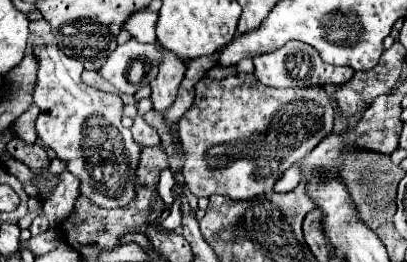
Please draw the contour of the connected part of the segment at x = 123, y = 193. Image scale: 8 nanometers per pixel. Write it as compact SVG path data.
M45 19L33 21L31 23L31 37L29 45L33 47L33 53L39 59L39 69L37 73L37 86L34 89L33 102L39 107L40 113L35 121L35 129L39 139L43 141L45 147L53 149L57 159L61 159L67 165L67 171L75 175L81 185L79 193L91 199L93 205L103 207L103 209L113 209L113 207L127 207L135 199L135 187L137 187L137 167L141 159L141 147L133 141L131 131L121 125L121 111L123 111L123 101L119 95L113 93L103 93L97 91L81 81L83 73L83 63L67 57L61 47L57 45L55 35L51 33L51 27Z

